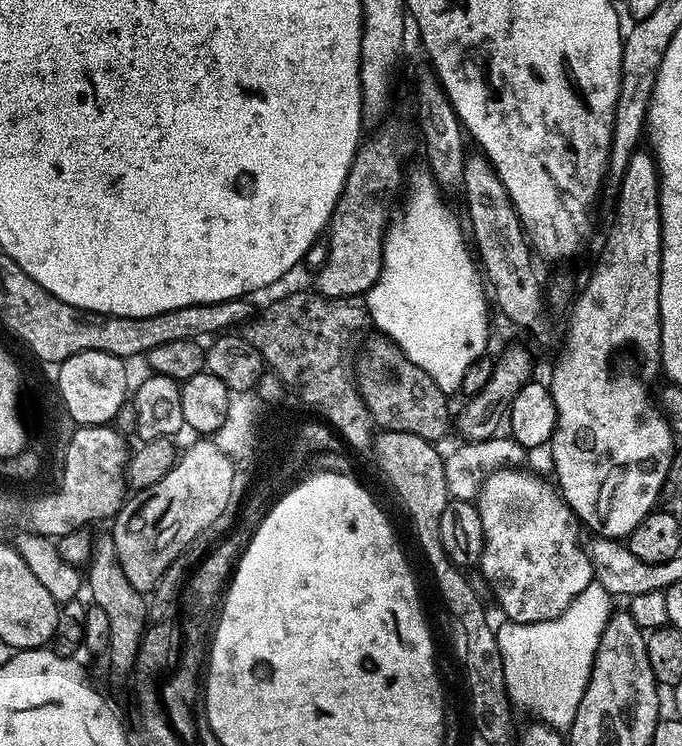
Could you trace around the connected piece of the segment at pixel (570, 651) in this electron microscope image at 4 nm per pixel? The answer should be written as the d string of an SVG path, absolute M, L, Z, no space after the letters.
M593 582L558 618L533 624L504 622L496 628L498 650L502 654L506 686L513 705L530 708L549 728L571 728L592 673L600 635L614 611L612 604L614 598L610 593Z

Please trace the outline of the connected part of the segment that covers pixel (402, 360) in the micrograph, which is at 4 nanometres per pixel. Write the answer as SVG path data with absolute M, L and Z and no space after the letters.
M375 334L356 356L354 382L373 421L390 432L418 434L418 438L440 442L448 428L449 397L396 343L383 334Z

